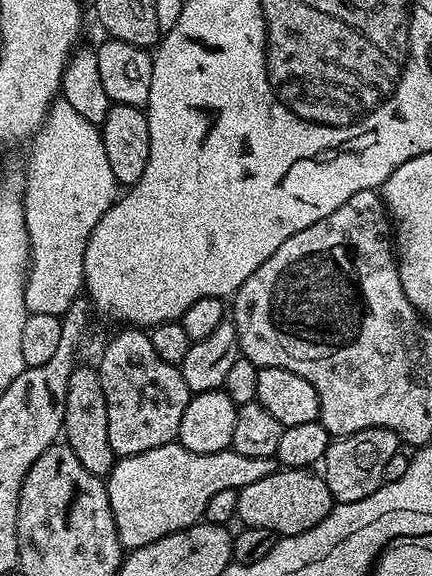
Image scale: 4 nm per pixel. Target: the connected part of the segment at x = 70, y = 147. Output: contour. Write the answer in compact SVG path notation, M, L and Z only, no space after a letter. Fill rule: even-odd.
M54 100L46 110L42 124L31 143L31 153L25 163L23 209L26 211L26 229L31 243L31 259L26 283L28 310L39 314L66 313L83 289L84 248L93 227L101 215L114 204L119 184L106 158L102 132L93 122L78 114L69 103Z

